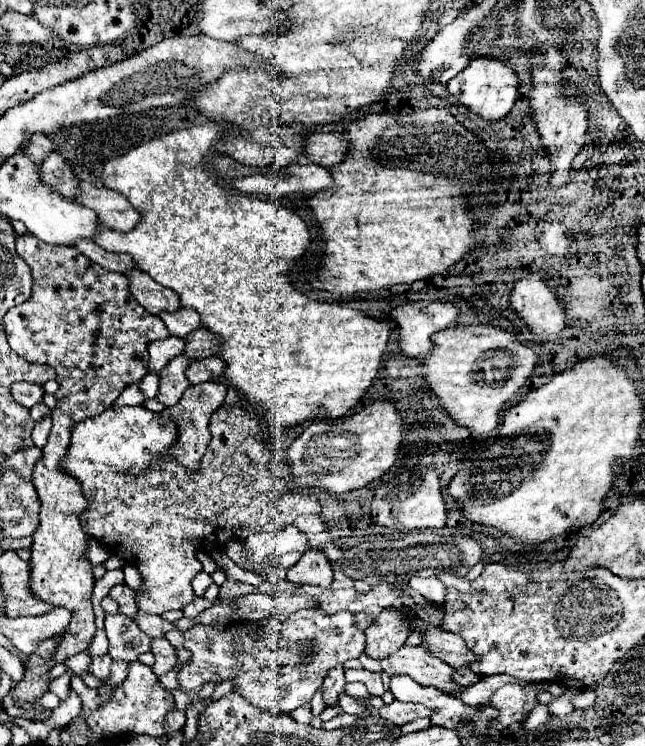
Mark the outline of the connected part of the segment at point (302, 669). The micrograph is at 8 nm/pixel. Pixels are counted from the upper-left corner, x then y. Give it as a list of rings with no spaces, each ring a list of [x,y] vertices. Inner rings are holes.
[[[313,608],[301,610],[289,618],[271,616],[259,622],[243,620],[225,628],[197,624],[189,632],[185,632],[185,648],[193,654],[193,658],[191,664],[183,666],[179,672],[179,682],[183,688],[195,690],[209,680],[233,678],[235,690],[239,690],[241,696],[253,702],[253,706],[263,708],[269,714],[289,714],[313,698],[313,694],[317,692],[317,688],[321,688],[321,682],[331,668],[341,666],[345,660],[359,658],[359,654],[365,650],[365,634],[355,624],[355,614],[345,610],[337,614],[325,614],[321,608]]]

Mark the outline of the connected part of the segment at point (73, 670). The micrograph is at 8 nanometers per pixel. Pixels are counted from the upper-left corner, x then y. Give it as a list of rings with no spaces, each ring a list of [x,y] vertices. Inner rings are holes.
[[[83,652],[83,654],[67,658],[65,666],[71,676],[81,676],[83,672],[91,672],[91,658],[87,656],[87,652]]]

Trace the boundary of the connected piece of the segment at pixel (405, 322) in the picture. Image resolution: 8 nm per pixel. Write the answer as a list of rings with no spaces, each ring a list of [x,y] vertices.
[[[423,300],[397,306],[391,316],[401,330],[401,350],[407,356],[425,358],[433,350],[431,336],[449,326],[457,326],[459,308],[453,302]]]

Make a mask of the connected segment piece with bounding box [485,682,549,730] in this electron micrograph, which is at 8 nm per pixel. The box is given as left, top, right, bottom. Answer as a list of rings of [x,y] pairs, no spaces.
[[[531,682],[527,686],[505,684],[499,688],[485,704],[499,708],[499,718],[493,722],[493,728],[507,728],[515,722],[523,722],[525,716],[539,704],[537,692],[547,690],[549,682]]]

